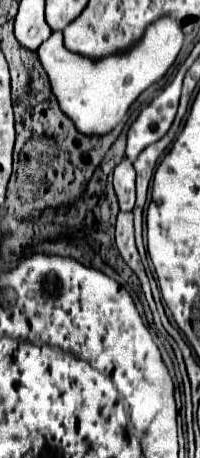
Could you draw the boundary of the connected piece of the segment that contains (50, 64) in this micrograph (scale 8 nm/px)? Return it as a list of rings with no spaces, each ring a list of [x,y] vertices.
[[[164,16],[164,20],[146,28],[144,36],[136,42],[136,48],[104,60],[84,60],[84,56],[68,52],[62,46],[62,32],[52,32],[52,36],[40,44],[36,54],[48,74],[50,90],[56,96],[60,110],[74,122],[76,130],[84,136],[104,136],[116,128],[132,102],[148,86],[164,78],[182,48],[182,40],[184,34],[180,24]]]

